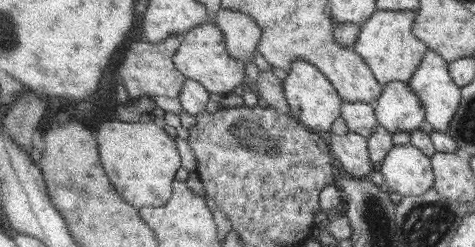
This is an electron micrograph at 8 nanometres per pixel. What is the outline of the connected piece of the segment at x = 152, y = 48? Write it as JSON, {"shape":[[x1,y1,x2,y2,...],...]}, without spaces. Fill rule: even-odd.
{"shape":[[174,37,162,43,138,41,130,47,130,51,124,59,124,65,122,65,122,76,126,77,128,83,132,83,131,96,180,97,181,90,188,78,175,65,176,54,179,53,180,46,180,37]]}

